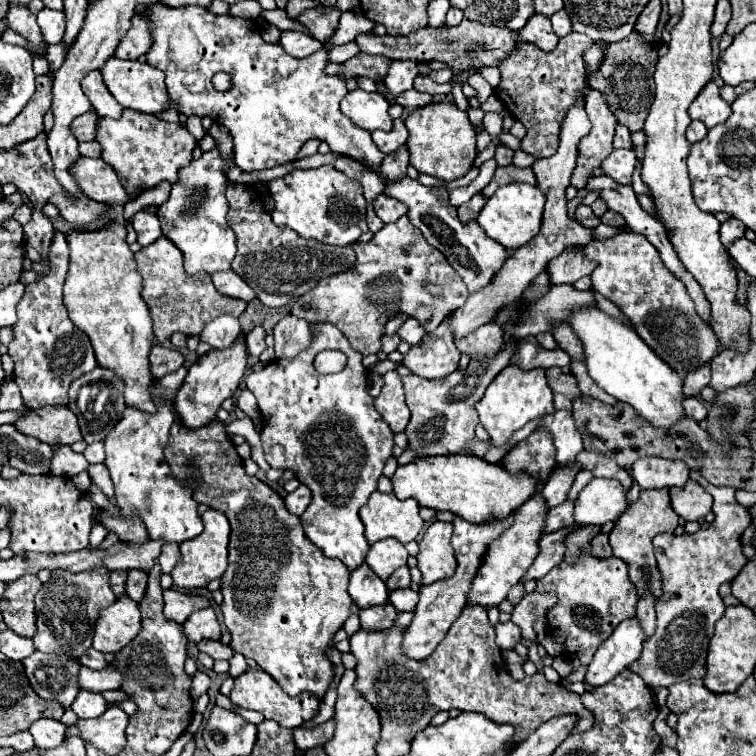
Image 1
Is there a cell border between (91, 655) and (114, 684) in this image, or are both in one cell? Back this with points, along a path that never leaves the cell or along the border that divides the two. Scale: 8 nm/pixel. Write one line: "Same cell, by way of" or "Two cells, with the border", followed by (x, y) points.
Two cells, with the border (81, 666), (87, 666), (92, 670), (102, 670), (102, 668), (105, 668), (108, 665)

